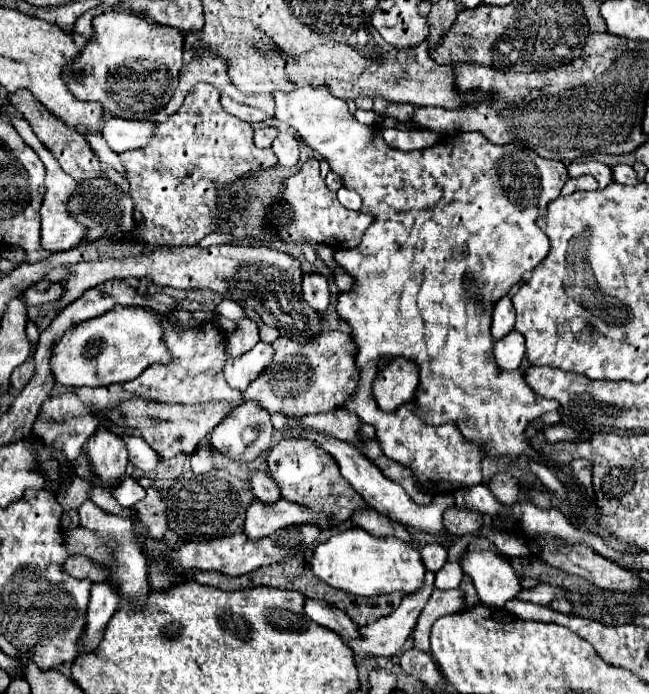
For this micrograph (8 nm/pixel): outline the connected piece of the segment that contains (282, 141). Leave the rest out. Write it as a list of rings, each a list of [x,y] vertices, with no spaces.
[[[280,132],[276,136],[276,140],[272,142],[272,150],[278,156],[278,162],[282,166],[296,166],[298,162],[298,154],[300,154],[300,146],[296,142],[296,138],[288,132]]]

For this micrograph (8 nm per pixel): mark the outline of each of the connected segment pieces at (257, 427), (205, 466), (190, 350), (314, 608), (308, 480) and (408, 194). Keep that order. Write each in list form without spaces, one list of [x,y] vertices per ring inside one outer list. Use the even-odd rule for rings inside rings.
[[[246,402],[246,404],[238,406],[232,414],[228,414],[214,428],[214,432],[210,436],[210,444],[216,452],[224,454],[230,460],[252,462],[254,458],[258,458],[260,454],[264,454],[272,446],[272,436],[274,436],[274,428],[270,422],[270,414],[266,410],[262,410],[256,402]]]
[[[198,448],[192,454],[192,472],[194,474],[206,474],[212,468],[212,452],[210,448]]]
[[[164,318],[162,328],[166,334],[166,346],[172,354],[172,360],[166,366],[152,364],[138,378],[124,384],[112,384],[102,388],[78,388],[76,394],[82,400],[82,404],[88,406],[92,412],[116,408],[118,402],[122,404],[130,398],[146,398],[162,404],[204,404],[214,400],[240,404],[242,394],[228,386],[222,372],[226,362],[226,338],[218,328],[212,328],[212,322],[202,322],[192,330],[174,330],[172,322]]]
[[[306,600],[304,610],[306,610],[308,618],[312,618],[316,624],[320,624],[324,628],[330,628],[340,638],[358,638],[360,636],[356,624],[352,624],[352,620],[346,616],[346,612],[342,612],[336,606],[330,606],[324,600]]]
[[[280,440],[276,446],[268,450],[266,462],[272,480],[280,488],[280,496],[284,500],[296,502],[304,508],[312,508],[312,512],[324,512],[326,516],[332,516],[332,520],[336,520],[336,526],[346,524],[354,510],[368,508],[364,498],[348,484],[348,480],[344,480],[344,476],[340,476],[338,462],[318,444],[312,444],[312,440]]]
[[[300,88],[294,92],[274,92],[272,94],[274,104],[276,104],[276,120],[292,126],[302,140],[314,150],[318,152],[322,158],[326,158],[330,162],[332,172],[336,172],[344,186],[358,192],[362,196],[362,212],[368,212],[374,222],[368,226],[368,232],[364,232],[360,244],[352,250],[338,250],[336,252],[336,262],[344,268],[344,272],[348,272],[354,278],[354,286],[348,292],[340,292],[338,294],[338,304],[336,304],[336,312],[342,320],[346,320],[352,328],[352,338],[358,346],[358,354],[356,354],[356,364],[364,364],[364,360],[382,360],[382,358],[408,358],[414,364],[418,364],[420,370],[420,388],[418,394],[414,398],[416,402],[416,414],[422,414],[424,420],[428,420],[430,424],[444,424],[444,422],[454,422],[460,432],[464,434],[466,440],[474,440],[476,444],[482,446],[486,456],[492,458],[510,458],[512,462],[518,458],[526,458],[526,460],[540,460],[538,452],[532,450],[528,436],[526,436],[526,428],[532,420],[540,418],[542,414],[550,412],[550,410],[558,410],[560,404],[556,404],[556,400],[548,400],[544,396],[536,396],[536,392],[528,386],[528,382],[524,380],[524,372],[518,368],[516,372],[500,372],[496,368],[496,362],[492,360],[492,348],[494,348],[494,340],[490,334],[490,320],[492,320],[492,308],[494,304],[508,294],[510,286],[514,282],[518,282],[524,272],[534,270],[548,254],[550,250],[550,240],[548,236],[536,226],[536,218],[544,216],[546,206],[550,200],[560,196],[562,186],[566,184],[568,170],[564,162],[556,162],[556,160],[546,160],[540,158],[536,152],[532,152],[530,148],[524,146],[516,146],[516,144],[506,144],[506,146],[498,146],[492,144],[488,138],[484,138],[480,132],[464,132],[464,134],[454,134],[454,136],[446,136],[442,140],[438,140],[434,146],[424,148],[424,150],[412,150],[412,152],[402,152],[396,148],[390,148],[384,138],[380,136],[380,132],[372,126],[360,124],[350,112],[344,100],[332,96],[326,88]]]

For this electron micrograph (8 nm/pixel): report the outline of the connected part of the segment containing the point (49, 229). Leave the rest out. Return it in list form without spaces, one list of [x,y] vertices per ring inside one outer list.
[[[8,116],[10,122],[14,124],[16,132],[24,138],[26,144],[30,144],[34,148],[34,152],[38,154],[38,158],[42,160],[44,168],[46,168],[46,178],[44,178],[44,186],[46,186],[46,194],[44,194],[44,202],[42,202],[42,208],[40,208],[40,216],[42,216],[42,246],[46,250],[52,250],[52,252],[62,252],[62,250],[70,250],[70,248],[76,248],[82,238],[86,236],[86,228],[84,224],[76,222],[76,218],[70,216],[70,212],[66,210],[66,200],[72,196],[72,192],[76,192],[76,182],[72,180],[72,176],[68,176],[60,164],[54,160],[52,152],[36,138],[36,134],[32,132],[28,120],[24,118],[16,118],[16,116]]]

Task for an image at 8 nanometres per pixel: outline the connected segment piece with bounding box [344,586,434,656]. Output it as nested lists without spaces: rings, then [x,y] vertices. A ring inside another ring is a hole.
[[[432,586],[420,588],[420,592],[412,596],[404,596],[402,604],[386,618],[376,620],[362,628],[362,636],[358,640],[344,640],[356,654],[374,654],[374,656],[394,656],[402,650],[410,632],[416,626],[418,614],[426,606]]]

